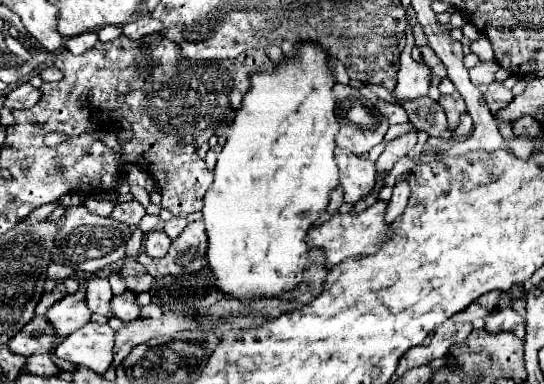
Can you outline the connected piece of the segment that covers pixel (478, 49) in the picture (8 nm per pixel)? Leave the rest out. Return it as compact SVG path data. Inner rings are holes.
M482 35L479 38L480 39L470 42L470 50L476 54L481 61L488 61L489 55L494 55L492 45L489 40L486 39L486 36Z

